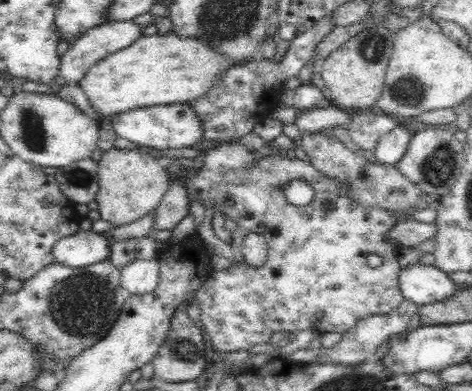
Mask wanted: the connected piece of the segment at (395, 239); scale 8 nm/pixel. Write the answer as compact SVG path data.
M417 220L396 222L387 233L390 243L400 247L417 248L423 242L434 241L437 232L436 224L424 223Z

